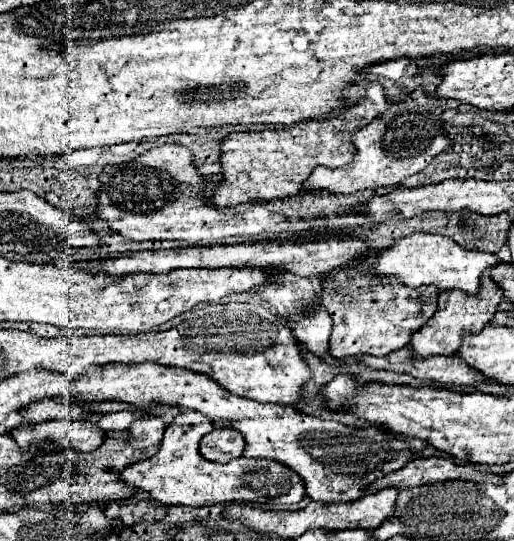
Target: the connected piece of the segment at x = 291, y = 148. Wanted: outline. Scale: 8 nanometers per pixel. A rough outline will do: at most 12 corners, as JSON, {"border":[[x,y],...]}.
{"border":[[373,82],[337,116],[223,138],[221,208],[305,194],[391,106]]}

